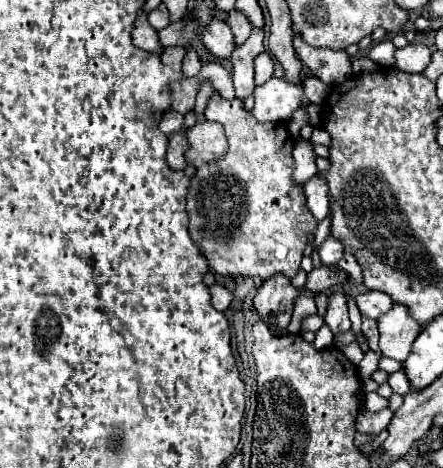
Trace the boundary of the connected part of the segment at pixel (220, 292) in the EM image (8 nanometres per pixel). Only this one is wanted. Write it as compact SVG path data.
M214 283L214 285L208 287L208 291L210 291L210 295L212 295L212 307L214 307L214 309L226 311L226 309L230 307L230 303L232 303L232 293L230 293L226 287Z

